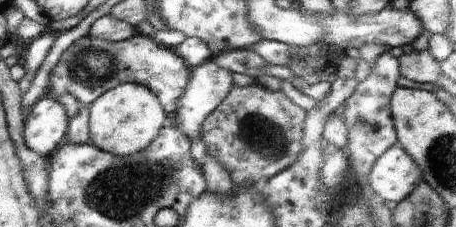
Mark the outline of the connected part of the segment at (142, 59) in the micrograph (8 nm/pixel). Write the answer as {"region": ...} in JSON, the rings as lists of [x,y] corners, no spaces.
{"region":[[[136,33],[130,39],[119,42],[98,39],[92,36],[84,36],[75,41],[60,57],[55,68],[50,71],[48,76],[48,95],[61,98],[63,95],[72,96],[83,106],[90,106],[103,93],[115,88],[124,82],[135,83],[147,87],[159,99],[165,112],[176,111],[177,99],[182,97],[183,91],[187,86],[191,76],[191,71],[187,65],[183,64],[182,58],[175,53],[173,48],[158,45],[153,38]]]}

